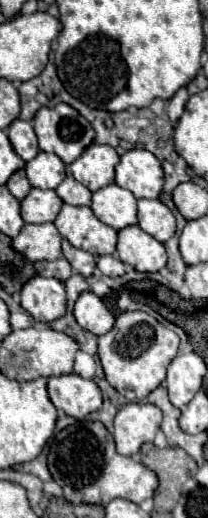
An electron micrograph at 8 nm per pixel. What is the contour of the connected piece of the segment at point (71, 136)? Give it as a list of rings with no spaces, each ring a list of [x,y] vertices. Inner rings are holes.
[[[65,103],[41,107],[33,119],[33,127],[39,137],[41,151],[59,155],[67,165],[73,163],[95,137],[91,125]]]

